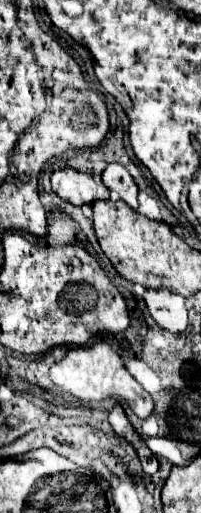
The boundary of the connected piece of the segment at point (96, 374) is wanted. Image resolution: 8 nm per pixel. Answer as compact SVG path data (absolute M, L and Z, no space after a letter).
M96 342L92 346L72 348L58 364L54 364L50 368L50 380L58 388L70 392L72 396L76 396L80 400L104 400L110 396L122 398L132 408L132 412L142 420L148 418L152 408L154 408L150 394L144 392L142 386L130 376L122 358L106 342Z

